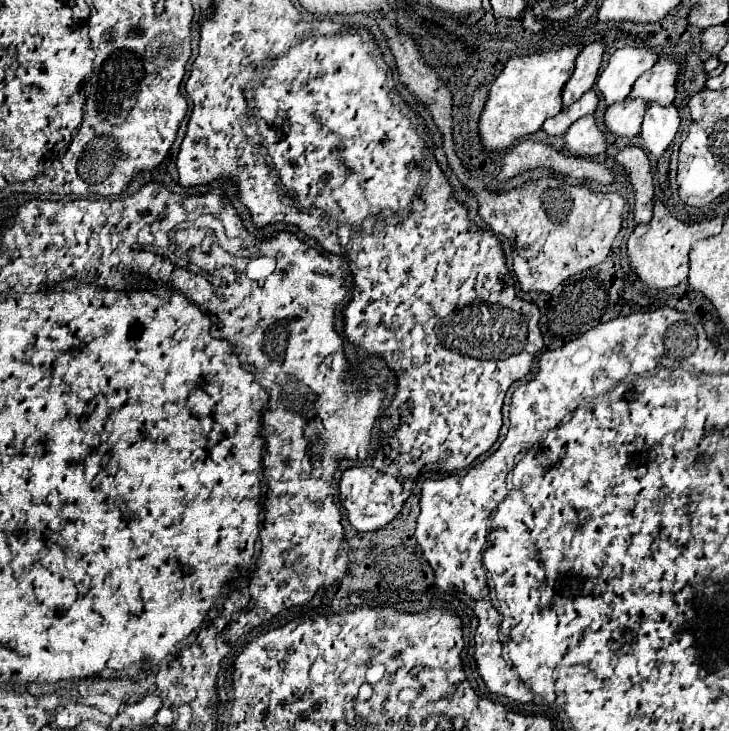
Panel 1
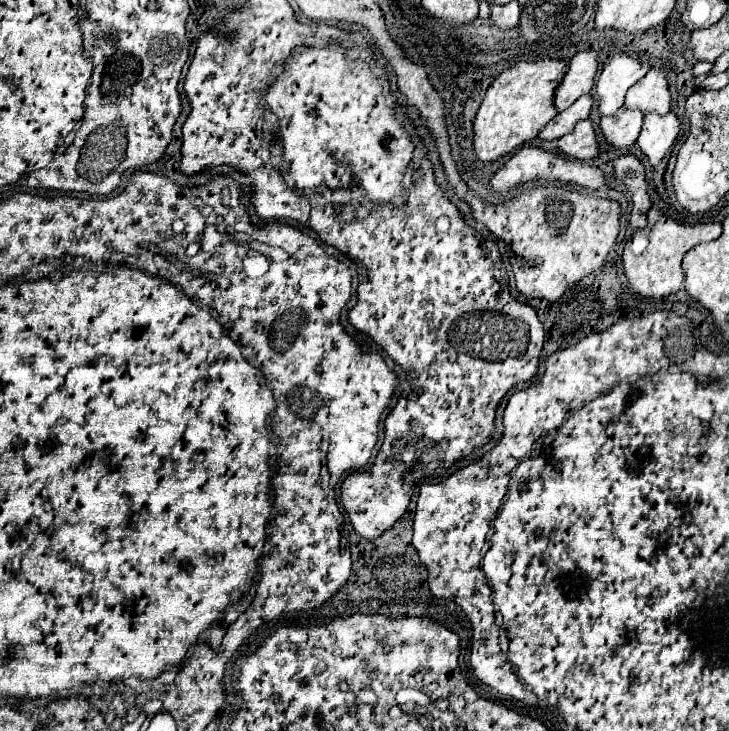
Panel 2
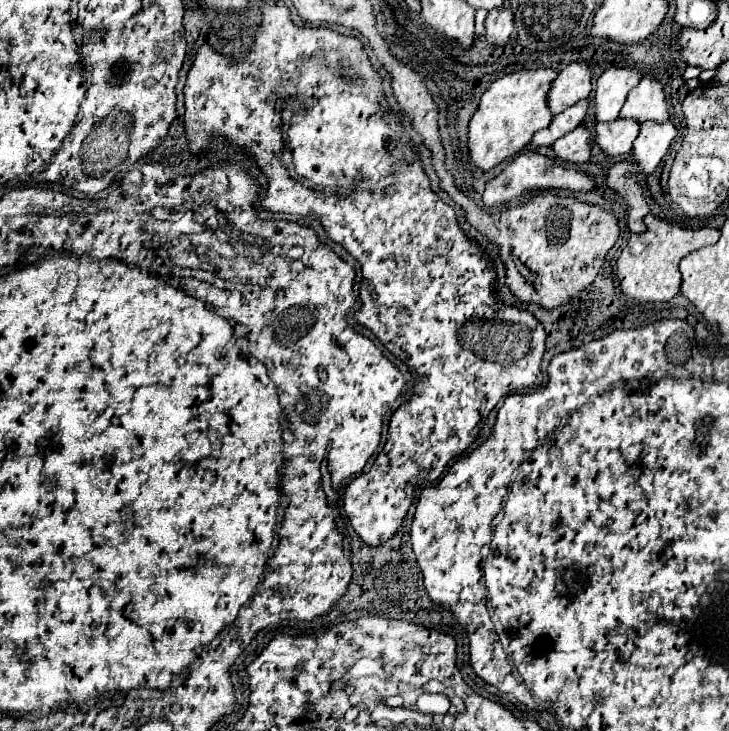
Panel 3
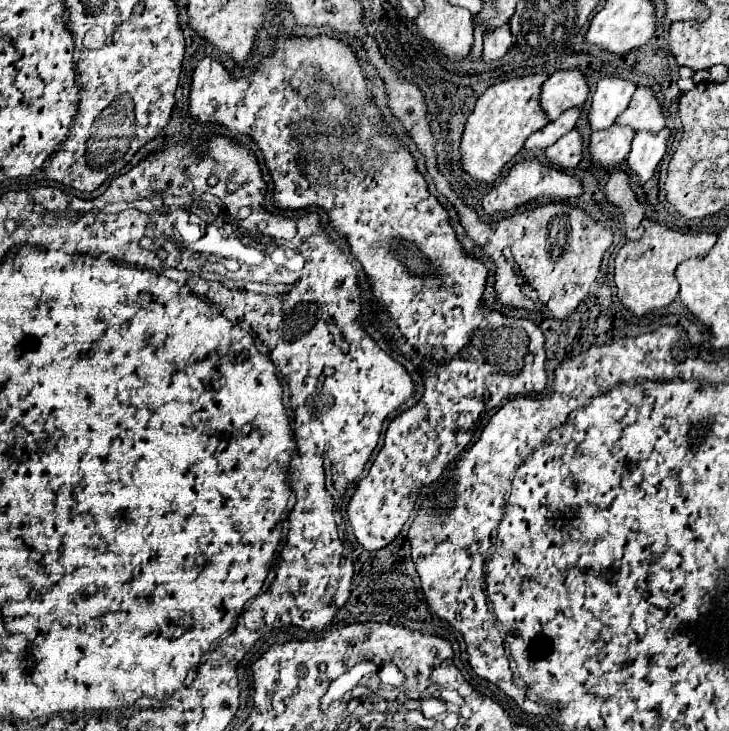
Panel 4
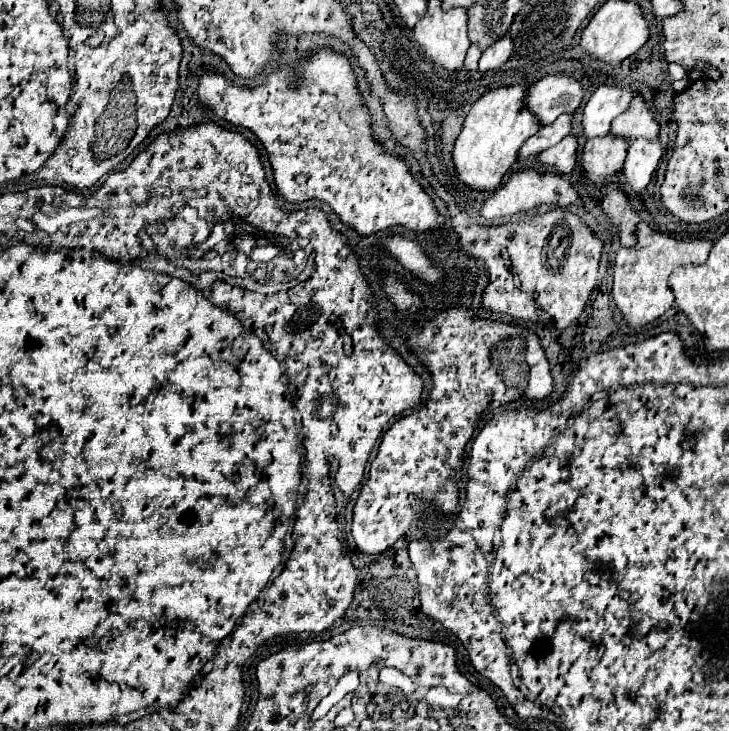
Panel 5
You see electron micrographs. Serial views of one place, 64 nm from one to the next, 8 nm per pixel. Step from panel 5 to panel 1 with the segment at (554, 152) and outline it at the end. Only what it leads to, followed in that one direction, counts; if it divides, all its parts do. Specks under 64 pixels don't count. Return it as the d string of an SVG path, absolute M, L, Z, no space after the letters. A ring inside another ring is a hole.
M594 114L576 120L564 134L564 146L574 156L600 156L606 150L606 140L600 128L596 126Z

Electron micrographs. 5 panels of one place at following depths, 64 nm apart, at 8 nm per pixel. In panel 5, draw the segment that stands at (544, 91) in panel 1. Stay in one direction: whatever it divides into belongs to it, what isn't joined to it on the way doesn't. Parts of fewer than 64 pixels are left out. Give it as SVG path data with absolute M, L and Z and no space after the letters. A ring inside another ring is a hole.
M520 84L510 88L490 90L468 112L462 124L462 132L456 138L456 144L452 150L456 176L468 188L478 192L496 190L502 182L502 176L516 162L516 152L520 150L520 146L538 132L540 122L522 106L524 92L526 92L526 86L520 86Z

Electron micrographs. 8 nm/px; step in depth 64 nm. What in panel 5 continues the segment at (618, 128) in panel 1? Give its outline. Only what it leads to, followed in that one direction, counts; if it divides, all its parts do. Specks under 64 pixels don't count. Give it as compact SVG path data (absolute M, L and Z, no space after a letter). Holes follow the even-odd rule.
M612 134L586 142L580 158L584 180L594 186L602 186L614 180L622 170L628 146L628 140Z

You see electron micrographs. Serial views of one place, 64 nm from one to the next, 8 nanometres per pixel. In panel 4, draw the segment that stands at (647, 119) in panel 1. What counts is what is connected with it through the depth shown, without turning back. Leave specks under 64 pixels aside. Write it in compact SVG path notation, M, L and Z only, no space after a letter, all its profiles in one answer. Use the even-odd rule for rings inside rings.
M664 128L656 136L650 132L638 132L632 140L632 150L626 158L626 172L638 180L638 184L646 184L656 166L666 154L666 138L670 130Z

